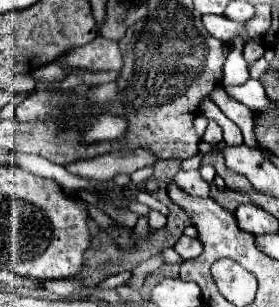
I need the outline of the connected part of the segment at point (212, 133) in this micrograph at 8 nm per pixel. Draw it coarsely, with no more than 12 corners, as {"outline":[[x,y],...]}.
{"outline":[[217,122],[207,124],[203,141],[219,144],[222,130]]}

